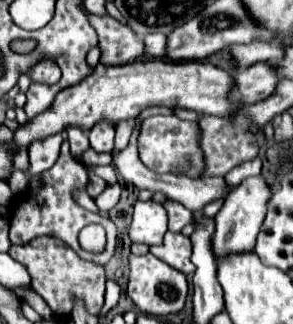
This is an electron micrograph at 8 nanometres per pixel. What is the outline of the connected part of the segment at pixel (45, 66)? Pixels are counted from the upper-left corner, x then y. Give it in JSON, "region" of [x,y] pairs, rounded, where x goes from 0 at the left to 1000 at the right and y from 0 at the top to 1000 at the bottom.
{"region":[[[137,185],[130,198],[116,198],[102,210],[102,222],[89,222],[89,228],[68,235],[61,272],[68,272],[68,284],[89,284],[109,253],[184,259],[198,241],[205,241],[205,210],[191,204],[191,191],[184,185]]]}

